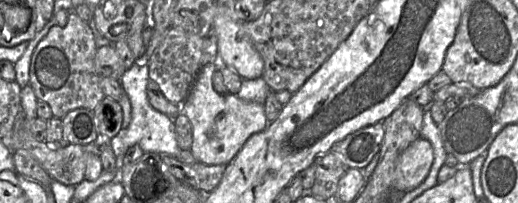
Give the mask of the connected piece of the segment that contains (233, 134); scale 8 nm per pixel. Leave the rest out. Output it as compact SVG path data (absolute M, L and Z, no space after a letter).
M212 63L205 64L199 71L191 89L181 105L181 113L186 115L193 127L193 142L190 148L196 162L207 165L229 164L248 138L266 129L268 120L263 103L240 99L236 94L219 94L213 88L212 77L217 66Z

